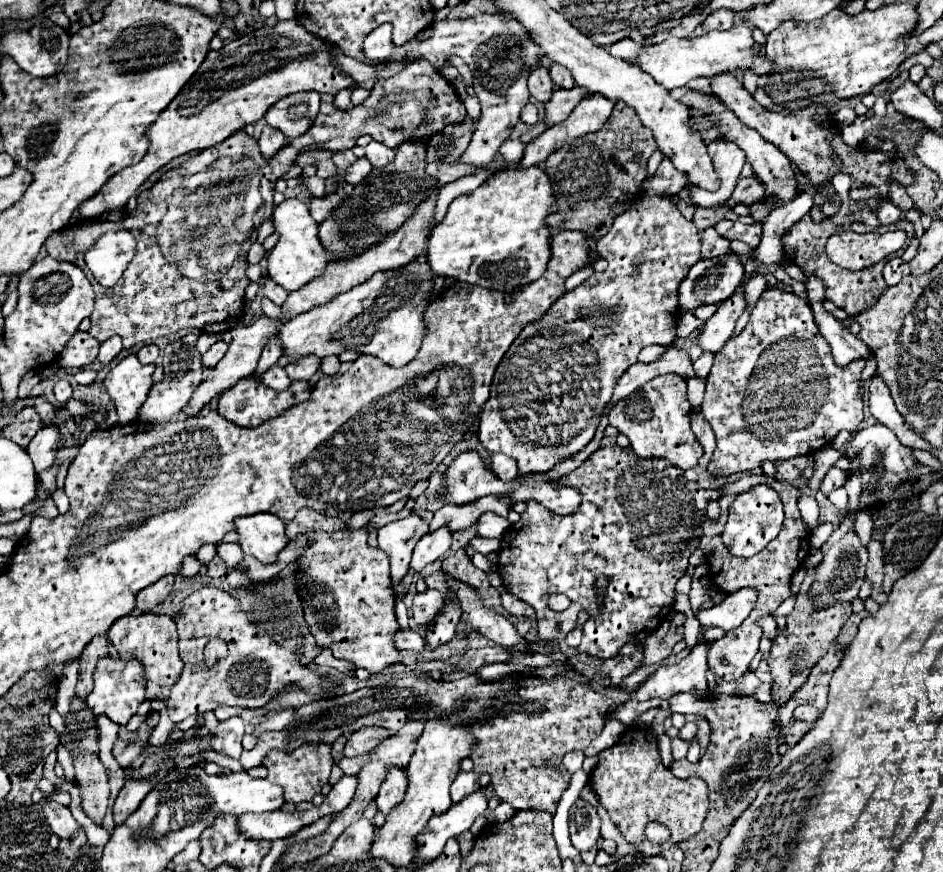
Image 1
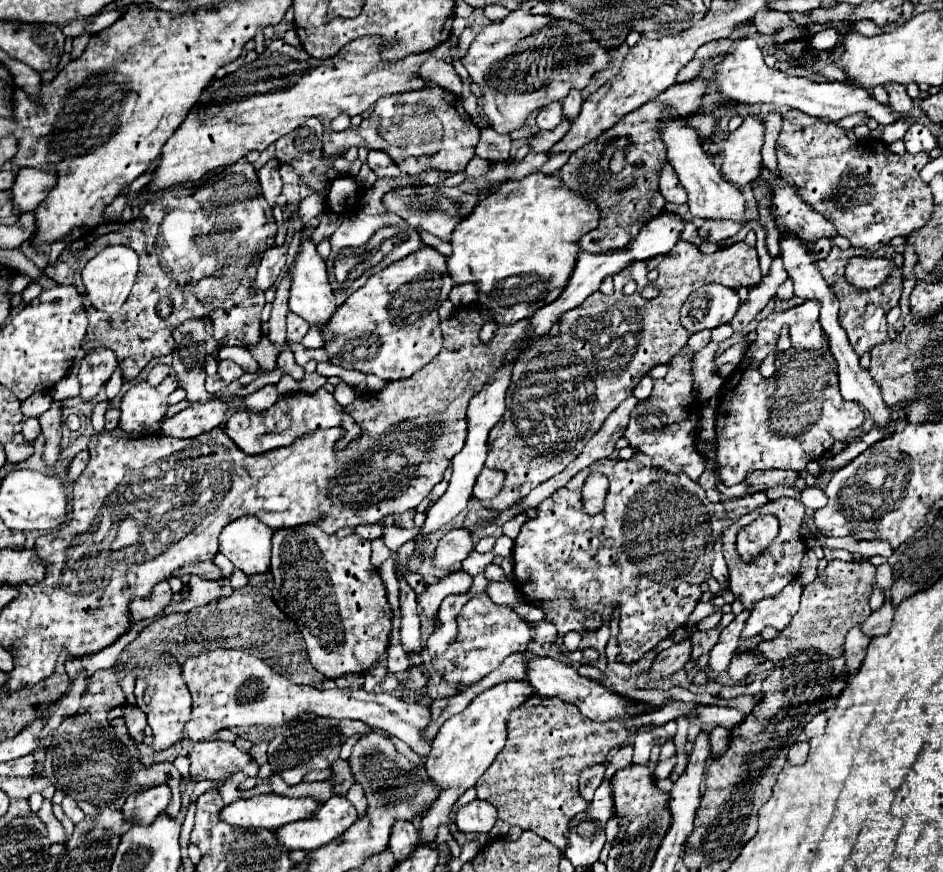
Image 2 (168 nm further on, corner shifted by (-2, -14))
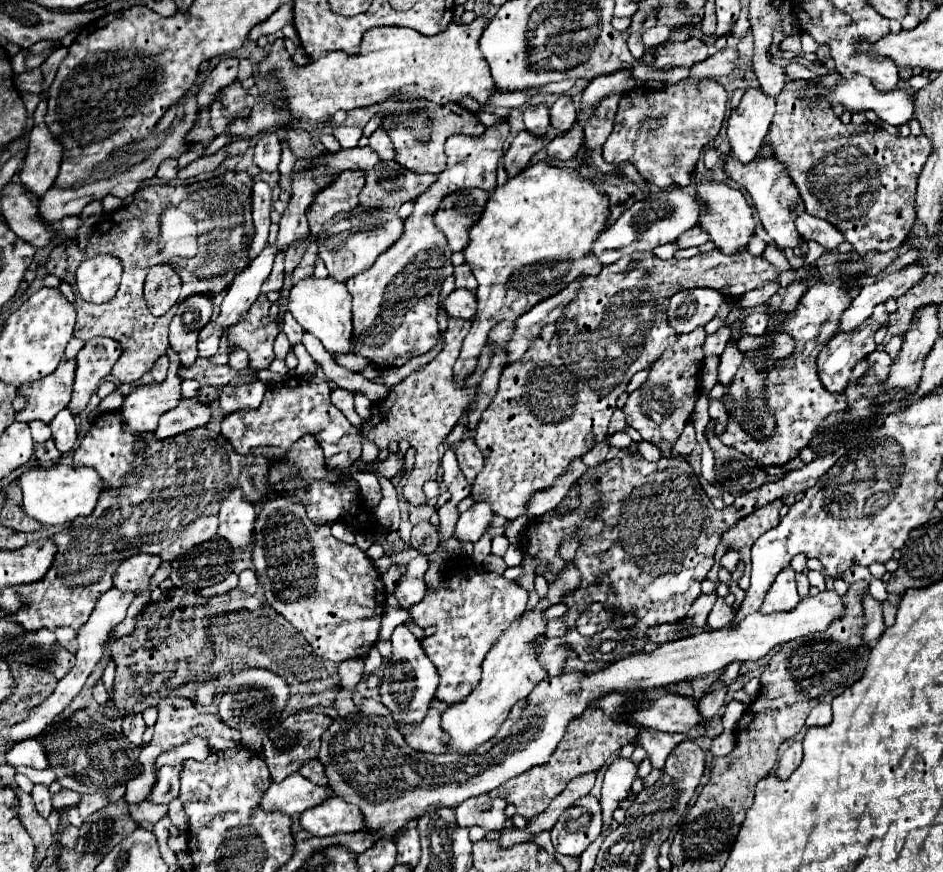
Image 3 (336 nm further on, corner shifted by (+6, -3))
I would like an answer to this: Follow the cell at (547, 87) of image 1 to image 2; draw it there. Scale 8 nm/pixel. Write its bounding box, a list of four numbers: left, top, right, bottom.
[537,102,563,130]

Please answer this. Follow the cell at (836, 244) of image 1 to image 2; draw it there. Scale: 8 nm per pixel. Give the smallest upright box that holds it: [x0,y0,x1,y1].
[845,258,893,288]

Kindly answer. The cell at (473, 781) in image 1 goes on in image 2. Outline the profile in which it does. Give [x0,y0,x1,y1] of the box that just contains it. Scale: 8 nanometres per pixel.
[457,798,497,834]

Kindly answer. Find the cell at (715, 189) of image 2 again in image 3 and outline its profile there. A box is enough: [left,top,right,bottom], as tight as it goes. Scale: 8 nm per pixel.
[695,175,755,253]

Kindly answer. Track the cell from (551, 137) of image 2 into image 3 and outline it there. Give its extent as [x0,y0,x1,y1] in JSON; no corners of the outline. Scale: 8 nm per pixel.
[503,131,547,177]

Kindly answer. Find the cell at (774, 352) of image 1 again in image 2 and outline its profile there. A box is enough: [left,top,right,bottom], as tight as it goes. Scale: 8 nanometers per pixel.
[717,300,865,486]

